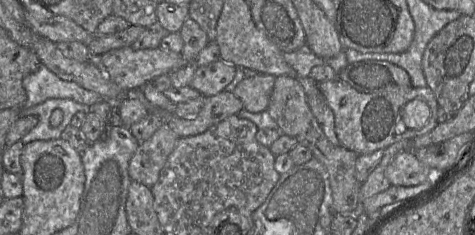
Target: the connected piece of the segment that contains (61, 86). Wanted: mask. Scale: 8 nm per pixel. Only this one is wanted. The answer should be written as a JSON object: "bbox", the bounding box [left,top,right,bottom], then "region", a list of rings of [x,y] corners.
{"bbox":[22,66,106,108],"region":[[[45,66],[26,76],[22,81],[27,95],[23,108],[31,108],[48,99],[70,99],[87,107],[106,101],[99,94],[88,91],[78,84],[64,81]]]}

